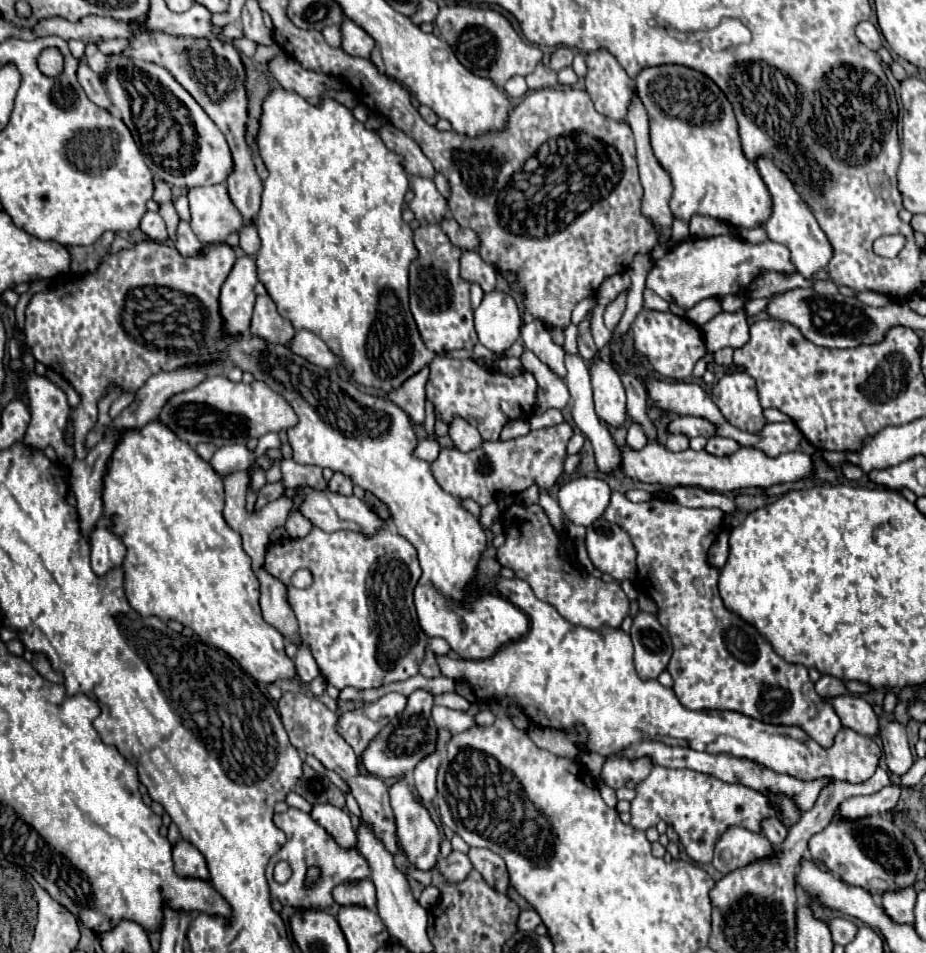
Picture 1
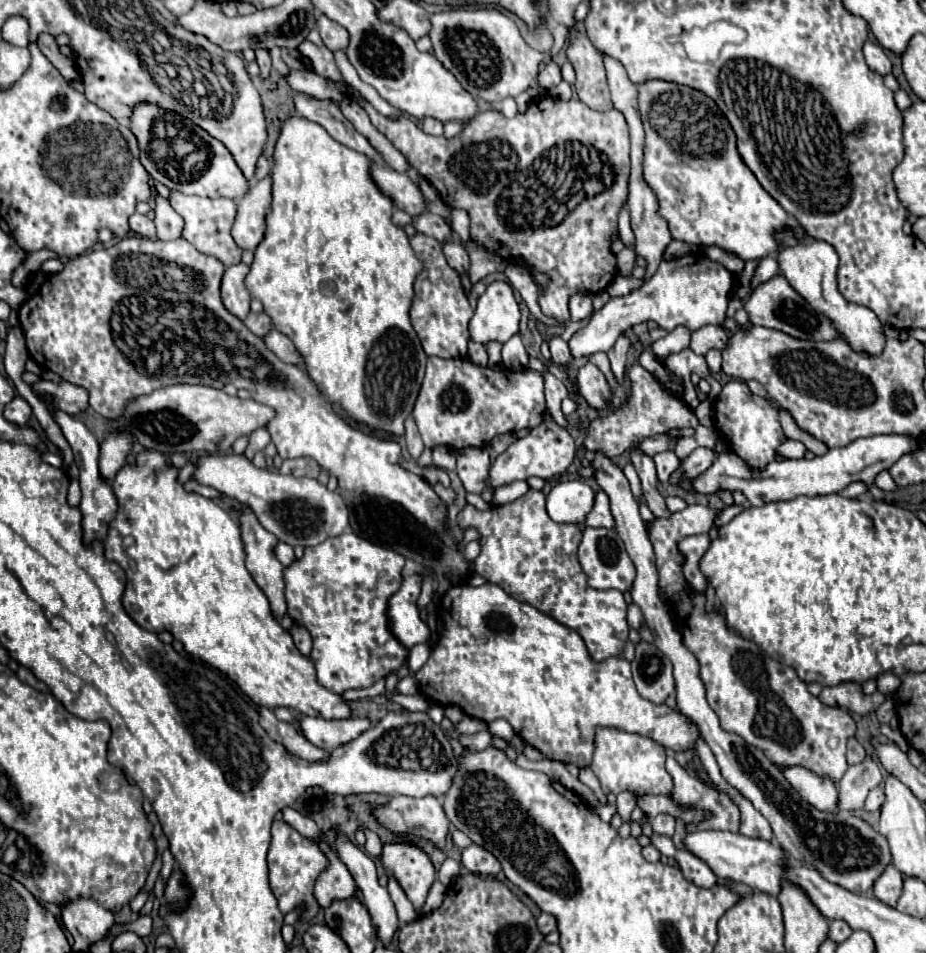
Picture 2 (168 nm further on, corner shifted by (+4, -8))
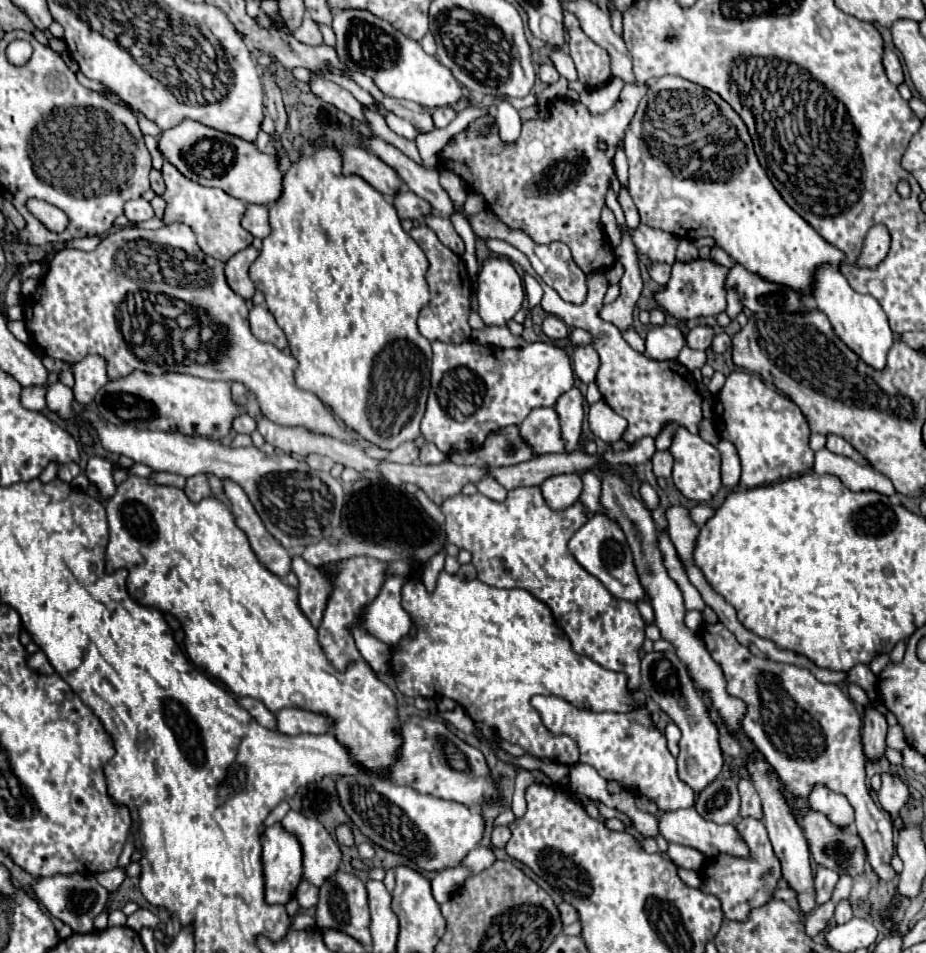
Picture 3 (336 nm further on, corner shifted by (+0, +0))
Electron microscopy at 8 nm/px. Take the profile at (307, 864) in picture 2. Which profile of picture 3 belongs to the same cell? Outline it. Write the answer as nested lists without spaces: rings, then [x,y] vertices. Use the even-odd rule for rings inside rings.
[[[273,823],[265,827],[261,835],[261,845],[263,845],[263,869],[265,869],[265,901],[269,903],[289,903],[295,895],[295,889],[303,877],[303,851],[299,839],[283,829],[281,823]]]

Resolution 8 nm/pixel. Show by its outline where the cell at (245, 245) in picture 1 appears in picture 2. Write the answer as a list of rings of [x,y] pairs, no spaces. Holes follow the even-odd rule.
[[[271,175],[253,181],[249,193],[237,205],[237,217],[231,229],[241,249],[255,249],[265,237],[265,217],[271,205]]]

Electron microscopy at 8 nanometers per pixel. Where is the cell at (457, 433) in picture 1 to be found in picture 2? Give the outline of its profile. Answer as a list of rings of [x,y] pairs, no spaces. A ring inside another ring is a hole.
[[[469,447],[463,451],[457,451],[457,473],[463,481],[463,487],[467,493],[481,495],[487,503],[493,503],[495,489],[489,485],[489,453],[487,449]]]

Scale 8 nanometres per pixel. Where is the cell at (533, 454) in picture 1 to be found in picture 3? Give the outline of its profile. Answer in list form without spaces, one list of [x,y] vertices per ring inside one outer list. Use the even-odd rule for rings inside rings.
[[[533,409],[529,417],[519,427],[523,441],[531,447],[535,455],[565,453],[567,441],[561,435],[559,417],[555,409]]]

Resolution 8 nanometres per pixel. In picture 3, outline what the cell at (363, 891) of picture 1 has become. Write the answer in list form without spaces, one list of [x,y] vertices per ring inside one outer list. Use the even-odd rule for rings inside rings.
[[[289,811],[281,825],[289,829],[301,841],[303,849],[303,879],[315,887],[321,887],[329,877],[341,869],[341,849],[321,825],[321,821],[305,817],[297,811]]]

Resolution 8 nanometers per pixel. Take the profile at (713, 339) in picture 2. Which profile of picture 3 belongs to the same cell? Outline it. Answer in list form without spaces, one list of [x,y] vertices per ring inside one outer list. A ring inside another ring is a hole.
[[[697,325],[695,329],[691,329],[687,333],[687,345],[691,349],[709,349],[711,347],[711,341],[713,341],[713,327],[709,325]]]

